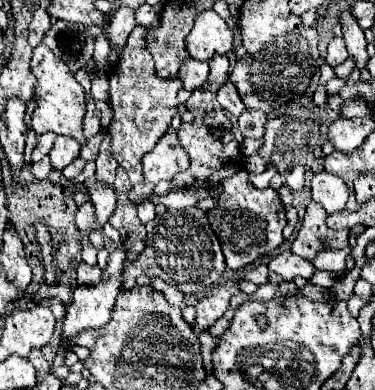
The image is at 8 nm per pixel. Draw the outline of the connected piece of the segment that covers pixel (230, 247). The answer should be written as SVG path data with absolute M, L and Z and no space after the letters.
M245 169L223 181L223 191L221 197L217 199L217 207L207 211L207 217L211 229L215 231L215 235L219 235L225 263L231 269L243 269L245 265L265 255L271 255L283 243L281 231L287 219L285 219L285 207L277 191L271 187L255 189Z

